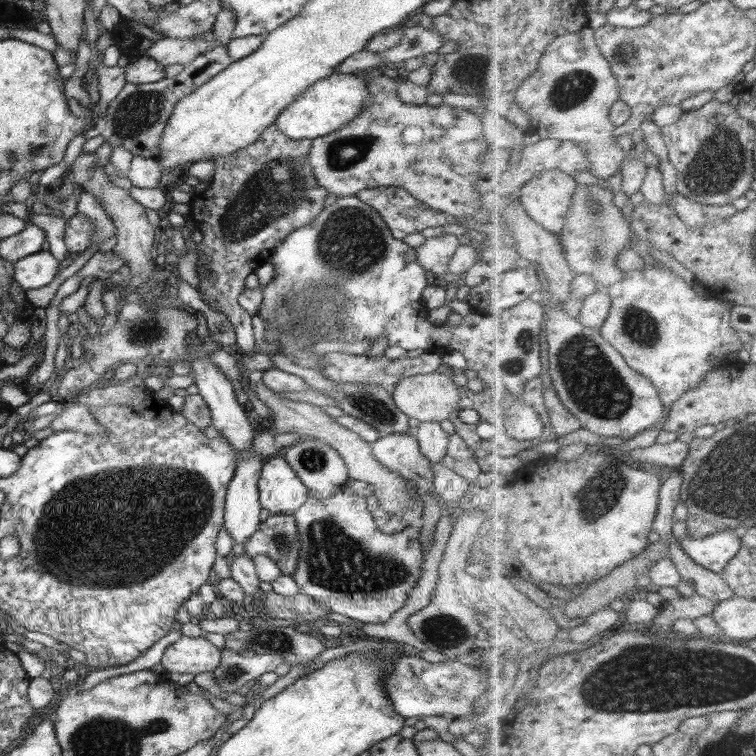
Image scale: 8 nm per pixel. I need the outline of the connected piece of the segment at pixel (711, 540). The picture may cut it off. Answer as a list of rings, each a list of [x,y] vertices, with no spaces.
[[[730,529],[707,537],[694,538],[688,535],[681,537],[686,552],[705,568],[716,573],[724,573],[733,558],[736,558],[744,547],[742,531]]]

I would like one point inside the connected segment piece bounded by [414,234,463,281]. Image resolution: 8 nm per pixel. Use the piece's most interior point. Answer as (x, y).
(434, 254)

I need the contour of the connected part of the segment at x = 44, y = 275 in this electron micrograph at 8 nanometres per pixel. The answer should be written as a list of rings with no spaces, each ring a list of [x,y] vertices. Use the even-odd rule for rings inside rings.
[[[40,251],[13,263],[13,280],[26,292],[52,283],[58,275],[59,261],[50,251]]]

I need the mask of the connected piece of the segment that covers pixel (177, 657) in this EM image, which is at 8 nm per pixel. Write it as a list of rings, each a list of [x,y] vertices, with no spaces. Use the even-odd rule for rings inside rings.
[[[182,635],[168,646],[161,659],[163,670],[180,674],[212,672],[222,659],[222,650],[208,641],[204,635],[190,637]]]

